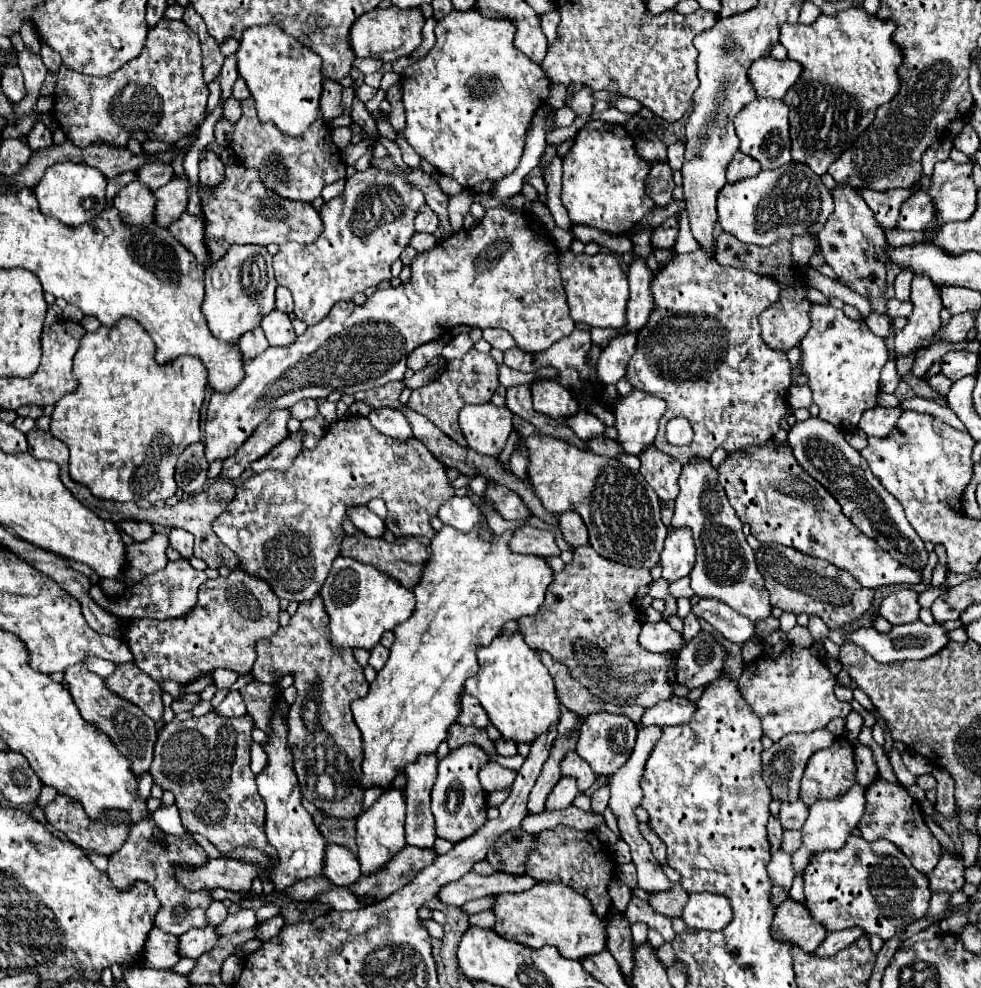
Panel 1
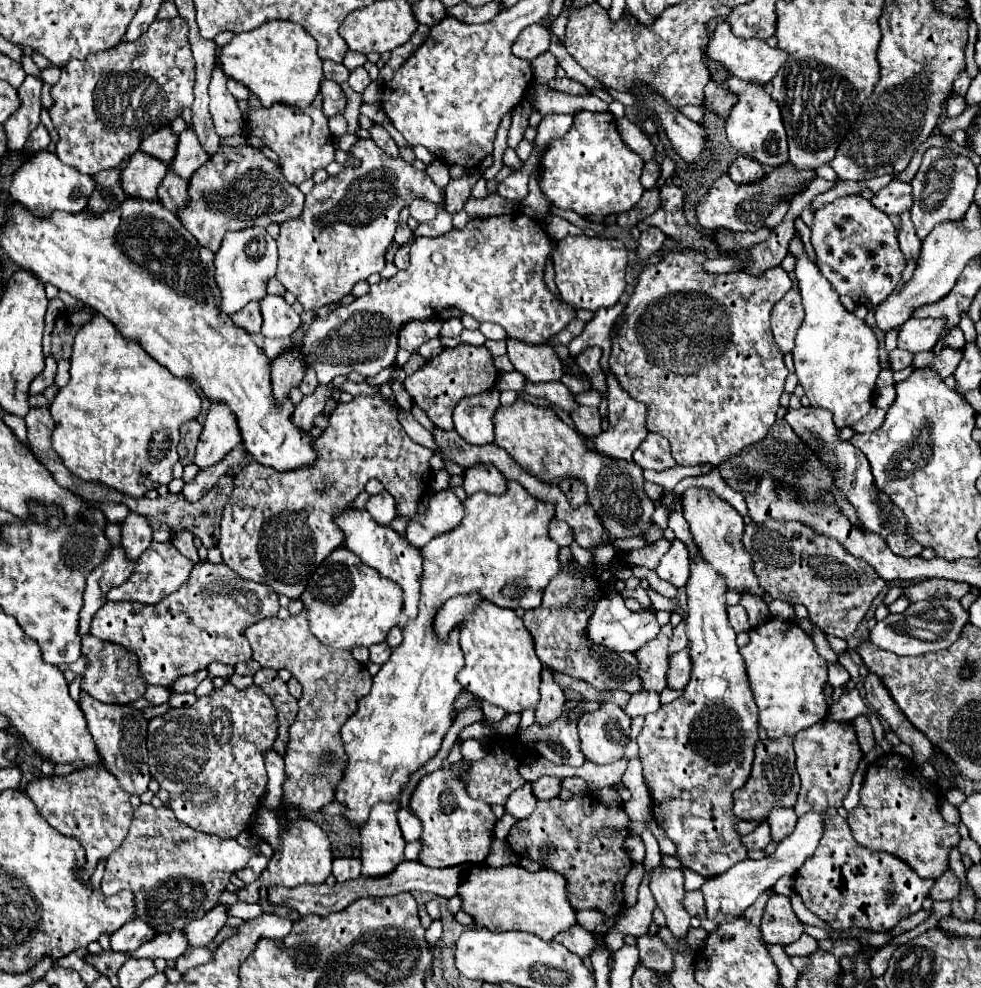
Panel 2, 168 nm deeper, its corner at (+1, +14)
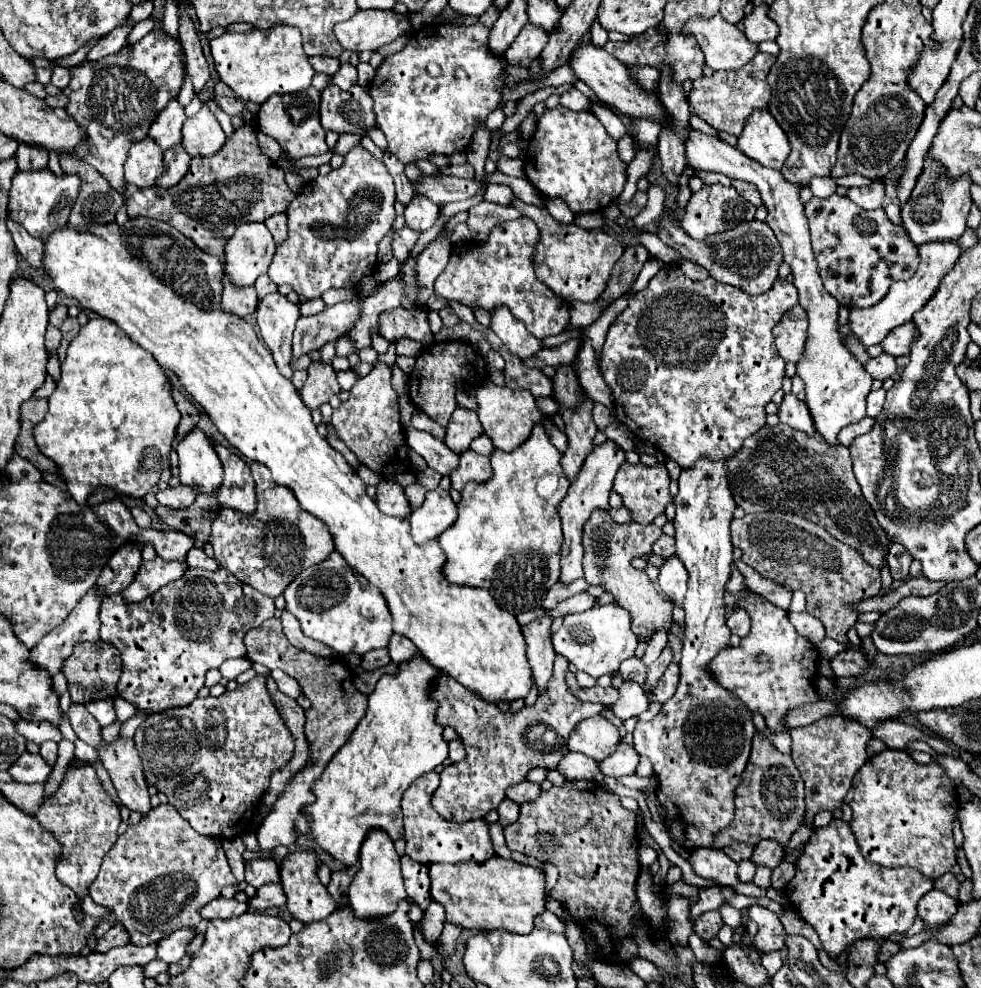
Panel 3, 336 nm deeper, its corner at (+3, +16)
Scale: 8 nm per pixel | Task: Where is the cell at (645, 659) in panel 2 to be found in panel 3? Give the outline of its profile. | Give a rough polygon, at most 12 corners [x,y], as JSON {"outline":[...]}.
{"outline":[[629,658],[619,666],[625,680],[647,682],[647,664]]}

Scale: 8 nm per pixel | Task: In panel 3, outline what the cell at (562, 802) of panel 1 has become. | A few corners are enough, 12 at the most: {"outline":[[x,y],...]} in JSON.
{"outline":[[529,780],[507,790],[517,804],[535,800],[541,786]]}

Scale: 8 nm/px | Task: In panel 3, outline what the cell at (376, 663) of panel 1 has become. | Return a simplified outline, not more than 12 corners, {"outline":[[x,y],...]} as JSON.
{"outline":[[371,650],[363,656],[365,670],[377,670],[391,662],[387,650]]}

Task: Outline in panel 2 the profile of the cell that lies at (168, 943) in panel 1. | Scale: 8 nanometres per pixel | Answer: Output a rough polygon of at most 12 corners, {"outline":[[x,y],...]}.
{"outline":[[139,918],[111,934],[111,950],[135,950],[155,932]]}

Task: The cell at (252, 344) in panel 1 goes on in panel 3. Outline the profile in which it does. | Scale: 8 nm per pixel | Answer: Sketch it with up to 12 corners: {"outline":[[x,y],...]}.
{"outline":[[225,284],[223,310],[247,318],[257,310],[255,288]]}

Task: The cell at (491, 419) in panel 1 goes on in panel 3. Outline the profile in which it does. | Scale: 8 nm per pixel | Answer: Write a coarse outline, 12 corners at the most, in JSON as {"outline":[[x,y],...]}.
{"outline":[[457,408],[445,444],[461,454],[483,434],[475,410]]}

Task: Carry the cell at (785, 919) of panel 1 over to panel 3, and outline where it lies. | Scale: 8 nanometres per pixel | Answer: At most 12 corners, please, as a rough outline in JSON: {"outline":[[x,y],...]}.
{"outline":[[759,904],[749,918],[759,926],[753,946],[763,952],[785,946],[787,932],[775,912]]}

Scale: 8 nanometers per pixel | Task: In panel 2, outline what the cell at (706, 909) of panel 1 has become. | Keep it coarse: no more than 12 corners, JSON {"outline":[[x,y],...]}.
{"outline":[[809,812],[763,860],[737,862],[701,892],[717,924],[741,916],[815,852],[823,814]]}

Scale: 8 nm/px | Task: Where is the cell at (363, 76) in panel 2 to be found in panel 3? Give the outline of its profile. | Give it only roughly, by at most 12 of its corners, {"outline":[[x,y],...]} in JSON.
{"outline":[[341,64],[333,84],[349,90],[357,84],[357,68]]}

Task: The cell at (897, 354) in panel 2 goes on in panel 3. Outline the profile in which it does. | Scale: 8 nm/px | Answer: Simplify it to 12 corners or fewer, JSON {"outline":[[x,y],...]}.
{"outline":[[881,354],[865,364],[871,378],[885,380],[897,372],[895,356]]}

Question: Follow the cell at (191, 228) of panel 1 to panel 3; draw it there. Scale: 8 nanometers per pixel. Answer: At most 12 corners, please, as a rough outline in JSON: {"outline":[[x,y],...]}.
{"outline":[[181,146],[165,152],[165,172],[159,188],[179,184],[191,158]]}

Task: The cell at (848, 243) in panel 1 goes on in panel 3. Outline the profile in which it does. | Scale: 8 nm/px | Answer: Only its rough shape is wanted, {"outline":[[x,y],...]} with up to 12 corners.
{"outline":[[847,196],[805,216],[825,290],[877,304],[915,274],[903,228]]}

